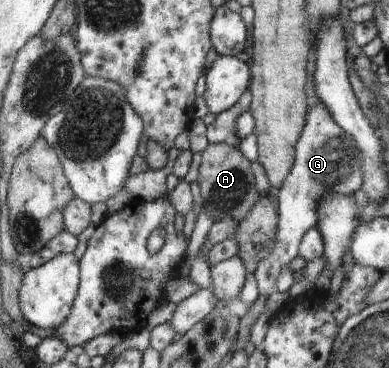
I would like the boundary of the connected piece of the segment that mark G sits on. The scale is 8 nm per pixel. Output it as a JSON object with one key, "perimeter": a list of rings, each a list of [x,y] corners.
{"perimeter":[[[322,101],[311,108],[310,118],[297,144],[294,168],[278,190],[272,192],[277,203],[277,242],[273,252],[258,263],[252,272],[258,294],[269,297],[276,291],[275,282],[283,268],[298,256],[300,242],[310,228],[317,226],[317,208],[325,194],[351,196],[363,186],[363,158],[353,136],[339,128]]]}

